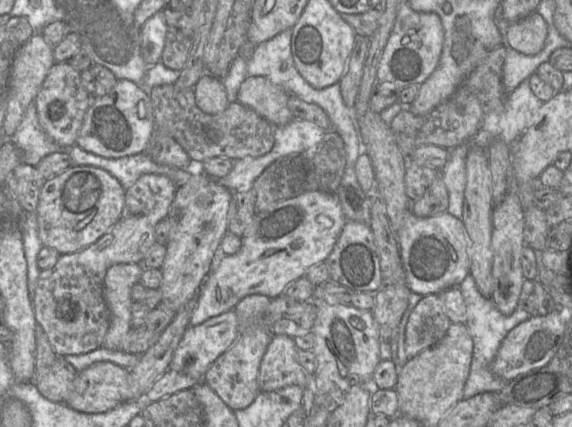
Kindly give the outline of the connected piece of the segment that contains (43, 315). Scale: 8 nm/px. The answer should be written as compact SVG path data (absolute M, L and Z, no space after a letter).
M157 173L141 175L131 187L126 189L121 216L108 232L82 250L60 254L53 267L41 270L35 289L33 311L36 322L43 328L58 356L85 354L103 346L110 324L110 312L103 296L106 272L114 264L143 264L150 248L157 242L155 226L162 219L167 219L177 188L166 175Z

